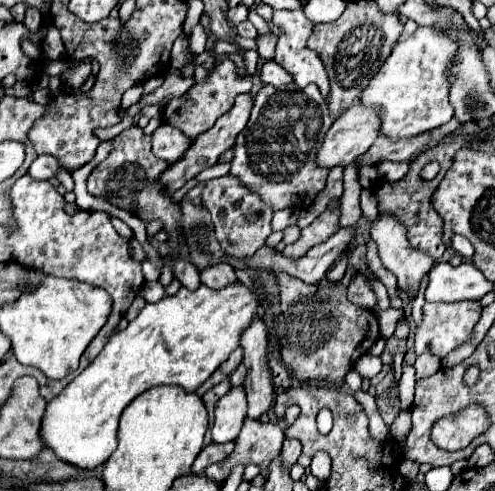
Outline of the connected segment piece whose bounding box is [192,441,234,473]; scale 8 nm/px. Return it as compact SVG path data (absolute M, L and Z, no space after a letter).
M230 441L230 443L222 443L222 445L212 443L212 445L204 447L204 449L198 453L198 457L196 457L194 465L192 465L192 473L202 473L208 465L224 461L224 459L232 453L232 447L234 447L232 441Z

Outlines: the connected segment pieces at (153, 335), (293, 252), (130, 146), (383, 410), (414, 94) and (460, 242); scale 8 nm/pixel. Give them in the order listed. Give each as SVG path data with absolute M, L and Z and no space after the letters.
M234 283L222 291L212 291L202 285L196 291L180 287L176 295L162 297L158 303L148 303L124 331L114 333L108 339L94 361L58 397L48 403L40 427L40 439L44 439L42 443L68 465L80 469L96 469L116 449L116 429L122 411L150 387L178 385L184 391L194 393L240 345L240 331L250 325L260 301L260 285L256 285L256 291L250 291L242 283Z
M336 205L336 211L326 211L324 215L316 217L312 221L312 225L302 229L302 235L294 245L286 245L282 255L290 257L290 259L300 259L308 249L312 249L318 243L324 243L330 235L334 235L338 231L338 217L340 217L338 205Z
M132 125L130 129L122 131L112 139L110 155L88 175L88 193L102 197L120 209L138 209L138 215L144 223L160 219L164 223L164 229L170 233L170 247L178 247L180 235L176 231L176 219L180 219L180 209L168 195L162 193L162 187L156 185L156 177L168 169L168 163L164 159L158 159L150 147L150 135L146 135L140 127Z
M392 383L382 395L376 397L376 405L378 411L384 419L386 425L392 425L392 421L396 419L398 411L400 411L400 399L398 399L398 383Z
M418 27L416 33L396 43L380 71L364 87L360 101L364 107L380 109L380 135L390 141L412 139L438 129L452 119L448 103L448 67L456 61L456 43L450 43L436 27Z
M456 235L456 237L452 239L452 249L454 249L464 261L470 261L470 259L474 257L474 247L472 247L472 243L470 243L468 239L460 237L460 235Z

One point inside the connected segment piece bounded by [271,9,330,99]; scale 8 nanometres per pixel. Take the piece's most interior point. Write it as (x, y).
(303, 65)

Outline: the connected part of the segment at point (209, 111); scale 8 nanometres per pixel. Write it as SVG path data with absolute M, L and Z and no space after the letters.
M222 59L218 61L210 71L206 81L196 83L194 87L190 87L188 93L184 93L180 99L170 99L168 105L162 109L162 117L164 121L168 121L170 125L178 127L190 141L194 141L200 133L208 131L218 117L222 117L224 113L230 111L230 107L234 105L236 95L240 93L248 93L252 89L252 79L250 75L240 79L236 73L236 65L230 59Z

